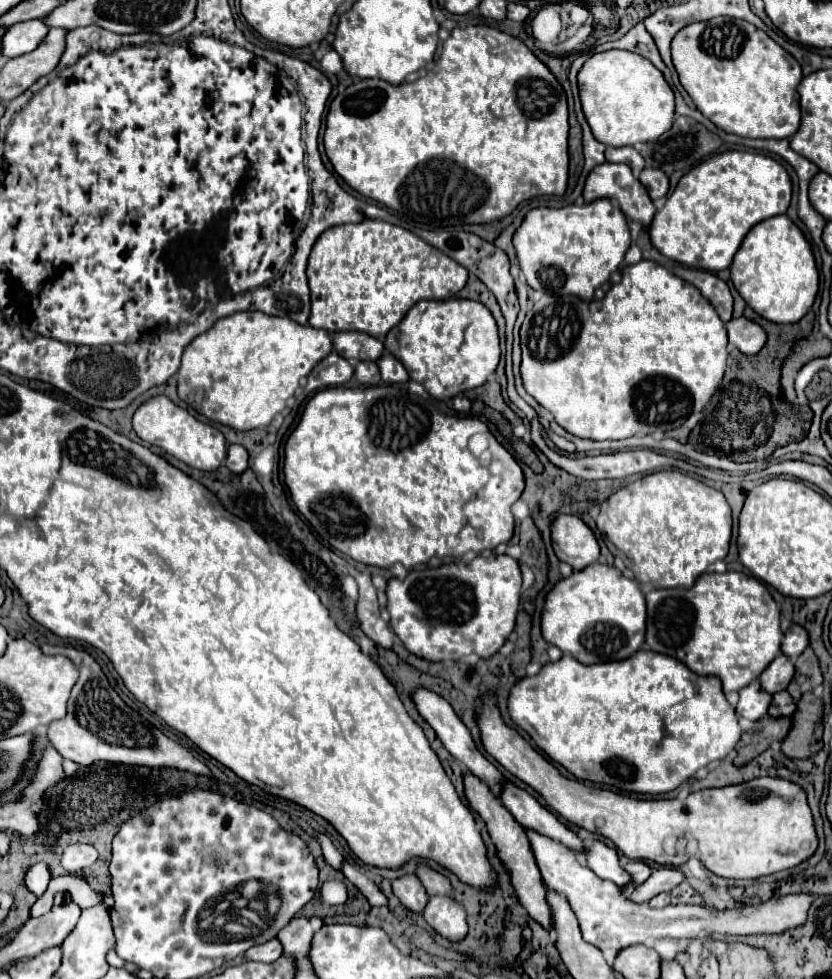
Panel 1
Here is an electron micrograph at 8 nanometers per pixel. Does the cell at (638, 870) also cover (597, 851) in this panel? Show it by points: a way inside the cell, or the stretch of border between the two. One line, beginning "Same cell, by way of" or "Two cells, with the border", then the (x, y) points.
Two cells, with the border (622, 863), (623, 869), (625, 869), (625, 871), (627, 871), (628, 873), (628, 876), (630, 876), (630, 883), (628, 884), (628, 886)

